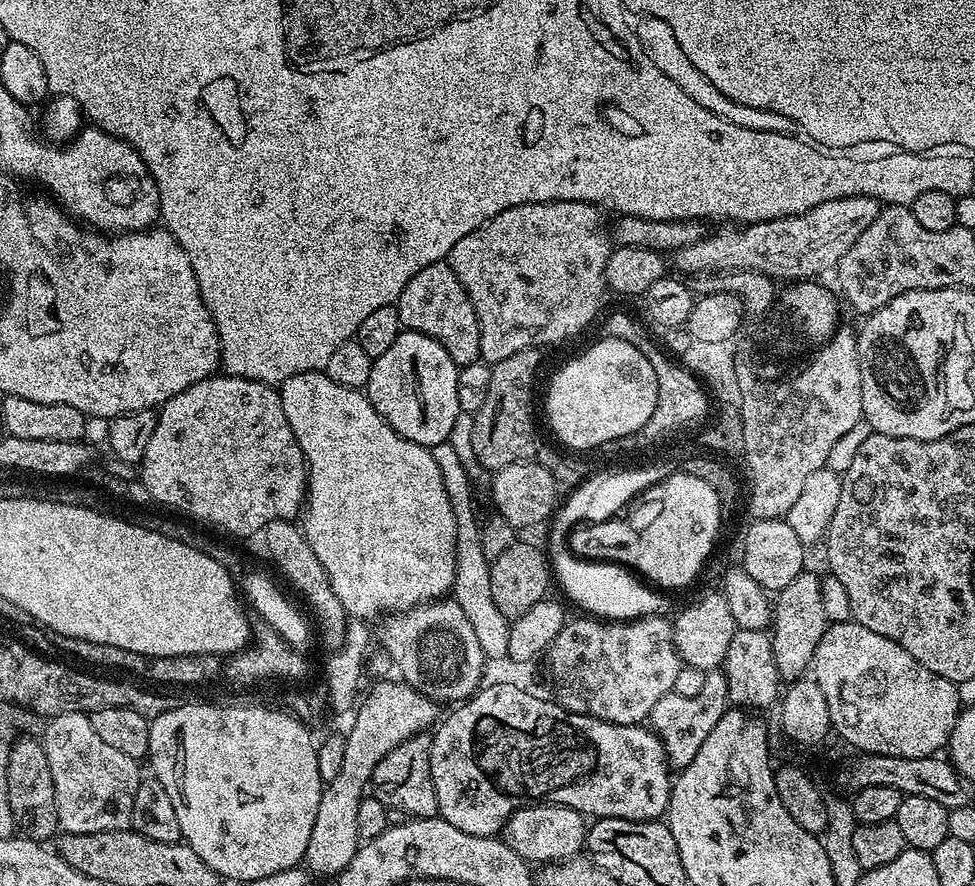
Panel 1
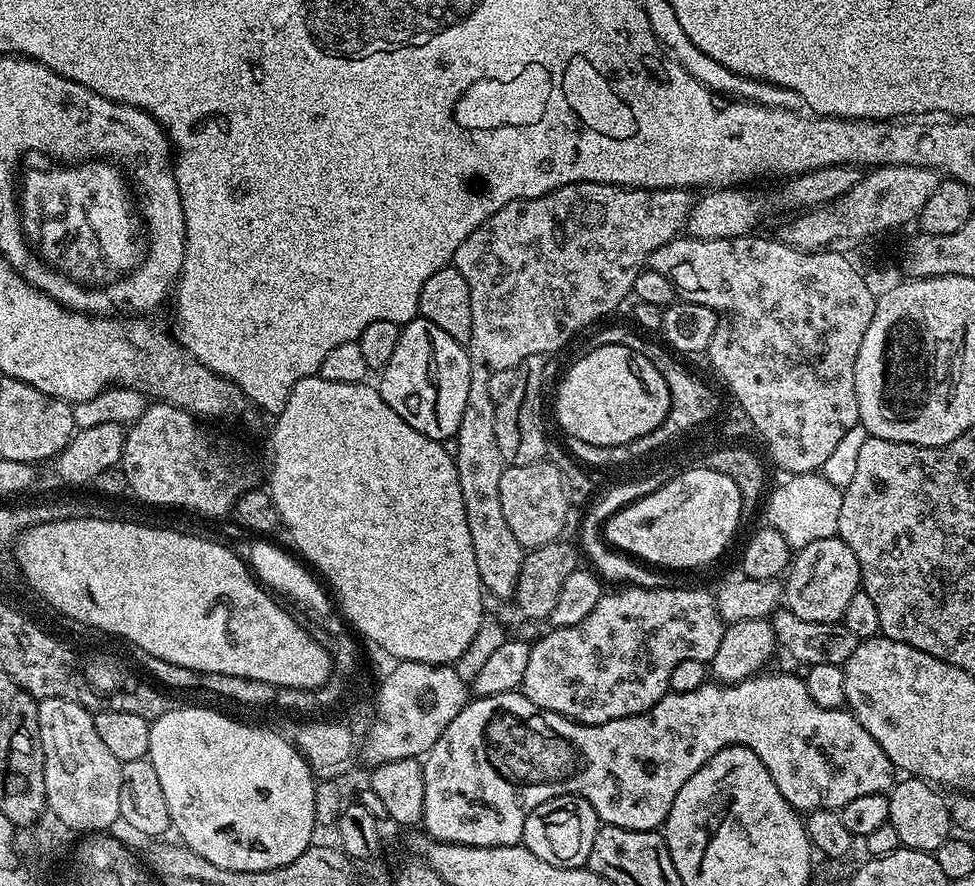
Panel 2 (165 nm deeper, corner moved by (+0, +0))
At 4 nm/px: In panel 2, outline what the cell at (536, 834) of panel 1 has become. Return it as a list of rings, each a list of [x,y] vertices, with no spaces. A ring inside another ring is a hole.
[[[555,796],[542,806],[538,806],[526,818],[524,827],[525,848],[529,848],[538,858],[552,863],[553,866],[582,868],[590,858],[590,846],[594,846],[594,838],[602,827],[600,815],[581,796]]]

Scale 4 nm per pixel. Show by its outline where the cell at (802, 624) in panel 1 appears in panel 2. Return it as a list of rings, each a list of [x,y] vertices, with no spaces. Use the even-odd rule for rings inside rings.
[[[839,536],[821,538],[793,555],[783,586],[783,603],[798,614],[798,618],[810,622],[841,623],[849,602],[862,588],[858,558],[854,558],[854,550],[850,550]]]

